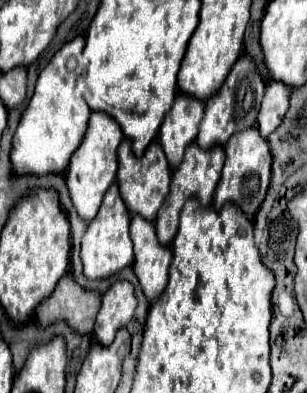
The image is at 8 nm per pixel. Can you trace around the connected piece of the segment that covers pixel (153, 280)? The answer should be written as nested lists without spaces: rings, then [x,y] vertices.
[[[139,214],[131,218],[131,240],[135,244],[133,272],[143,288],[145,298],[155,302],[167,286],[173,252],[171,248],[159,244],[153,222],[141,218]]]

